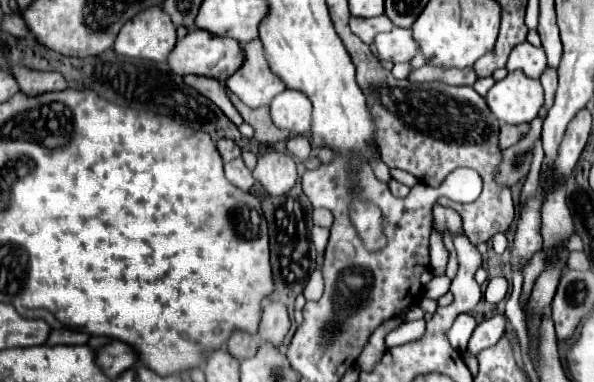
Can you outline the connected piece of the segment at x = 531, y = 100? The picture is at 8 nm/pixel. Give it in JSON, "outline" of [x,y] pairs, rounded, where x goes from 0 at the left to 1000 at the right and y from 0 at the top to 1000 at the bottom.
{"outline":[[[875,186],[835,212],[818,249],[822,280],[848,322],[892,322],[916,275],[916,238],[906,207],[889,207]]]}

